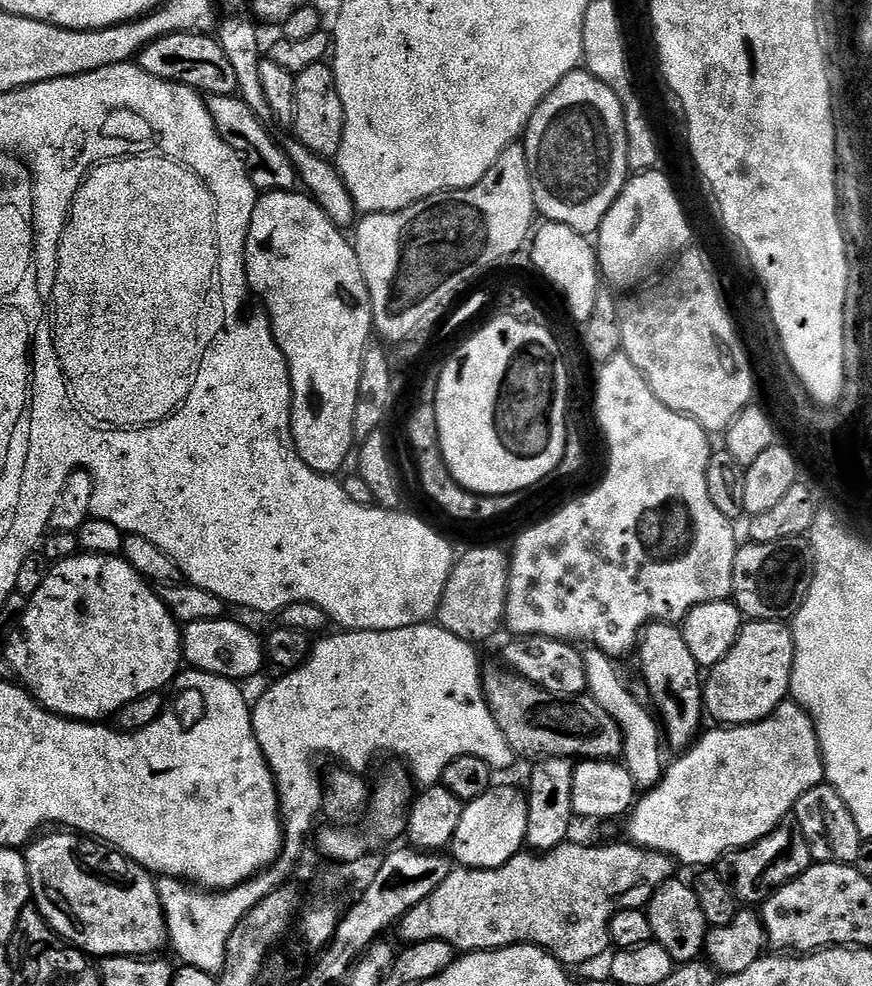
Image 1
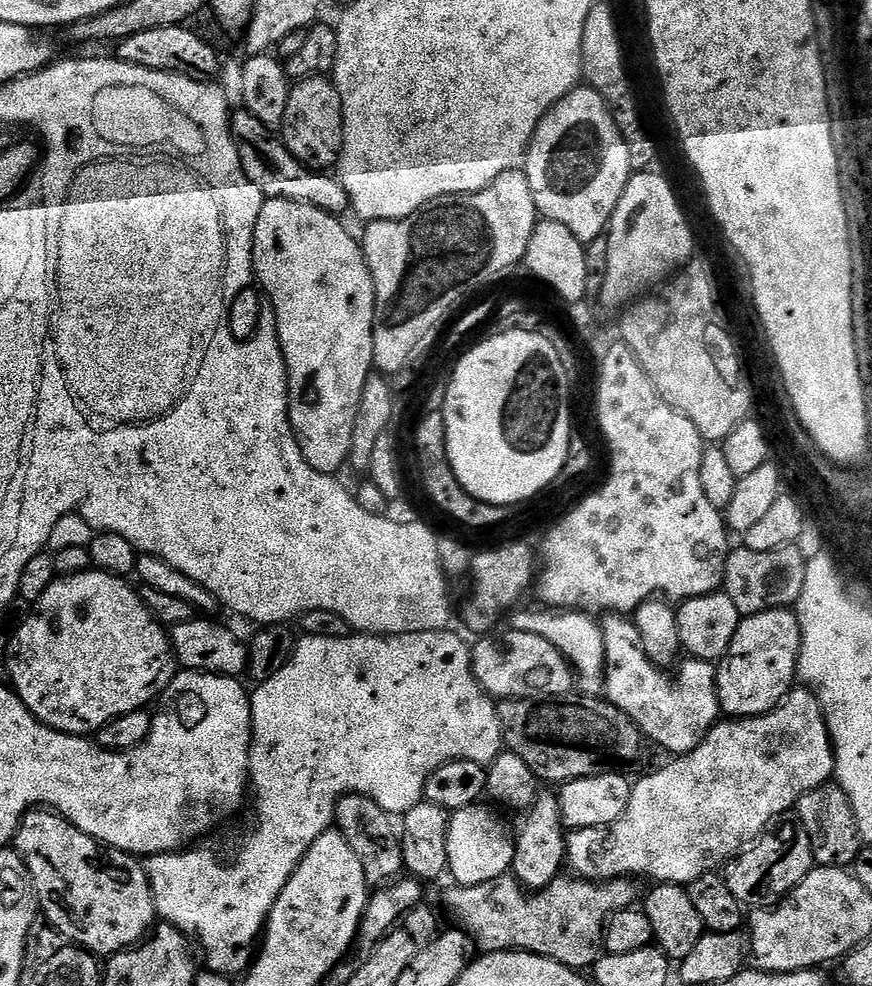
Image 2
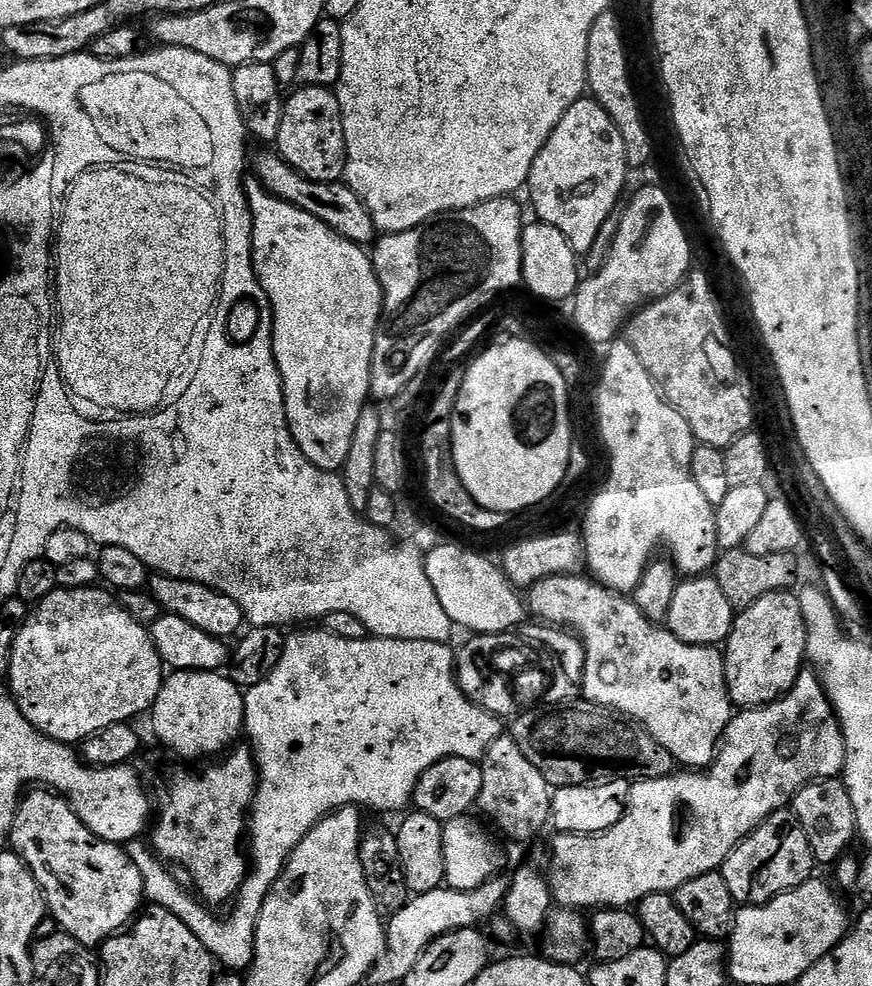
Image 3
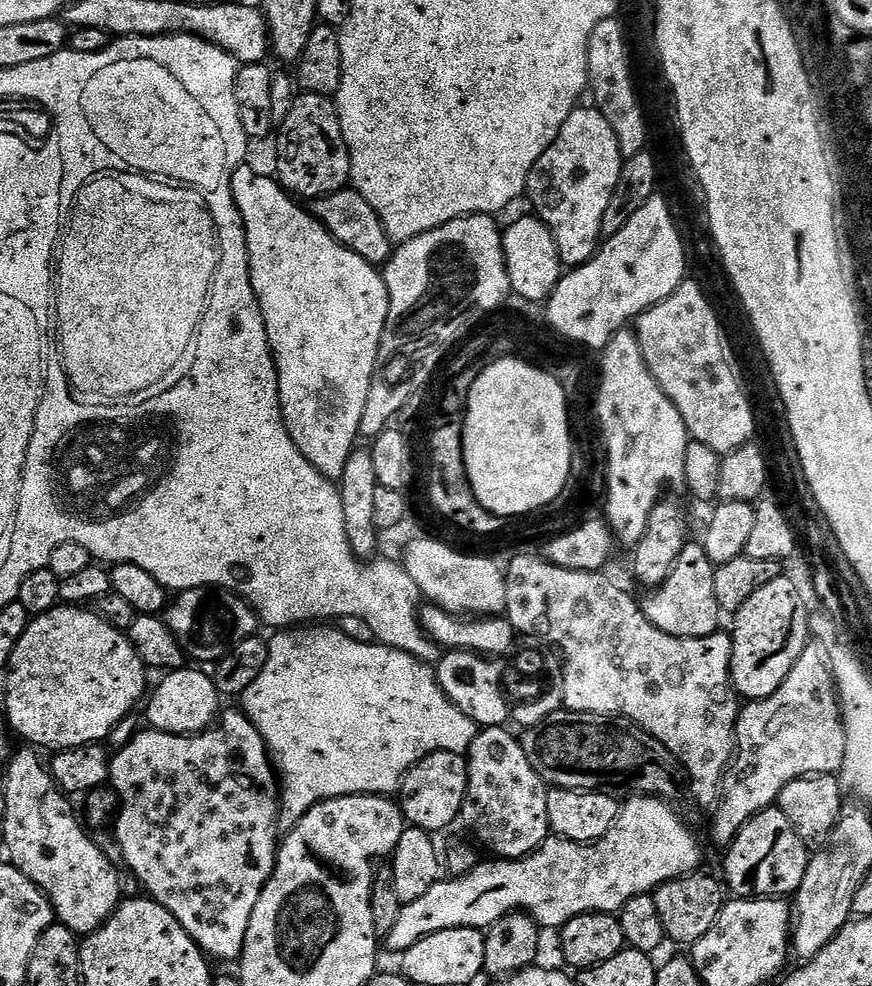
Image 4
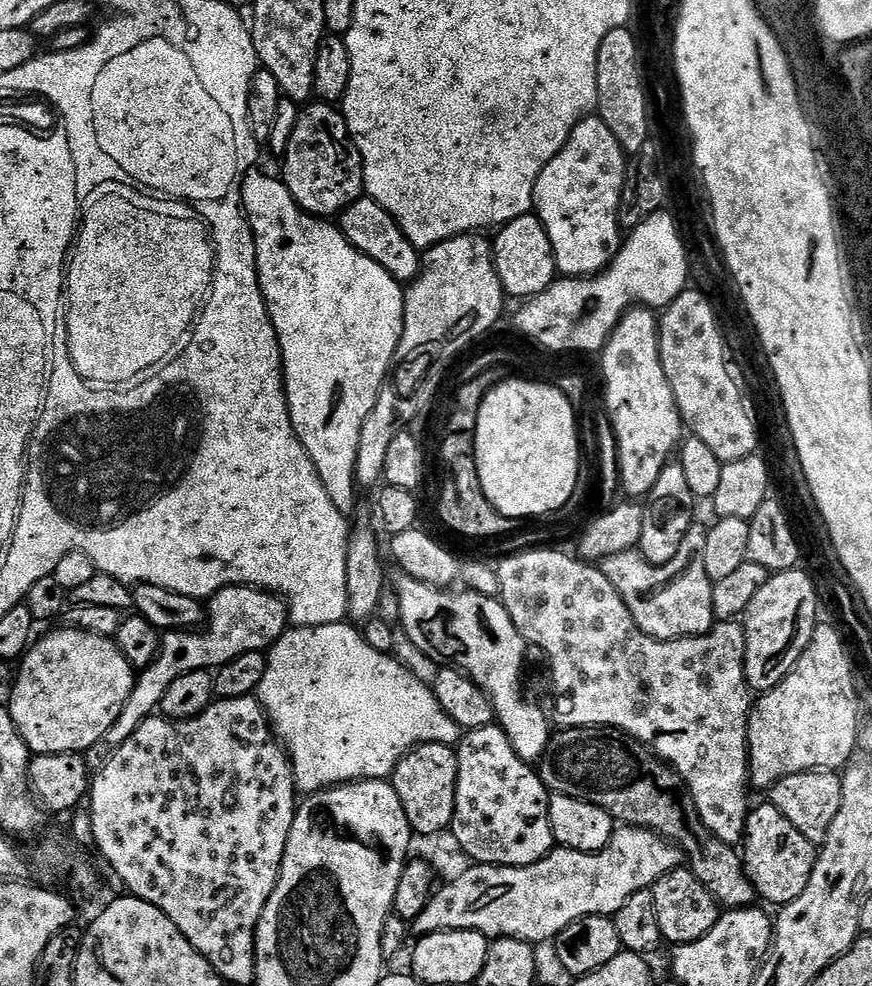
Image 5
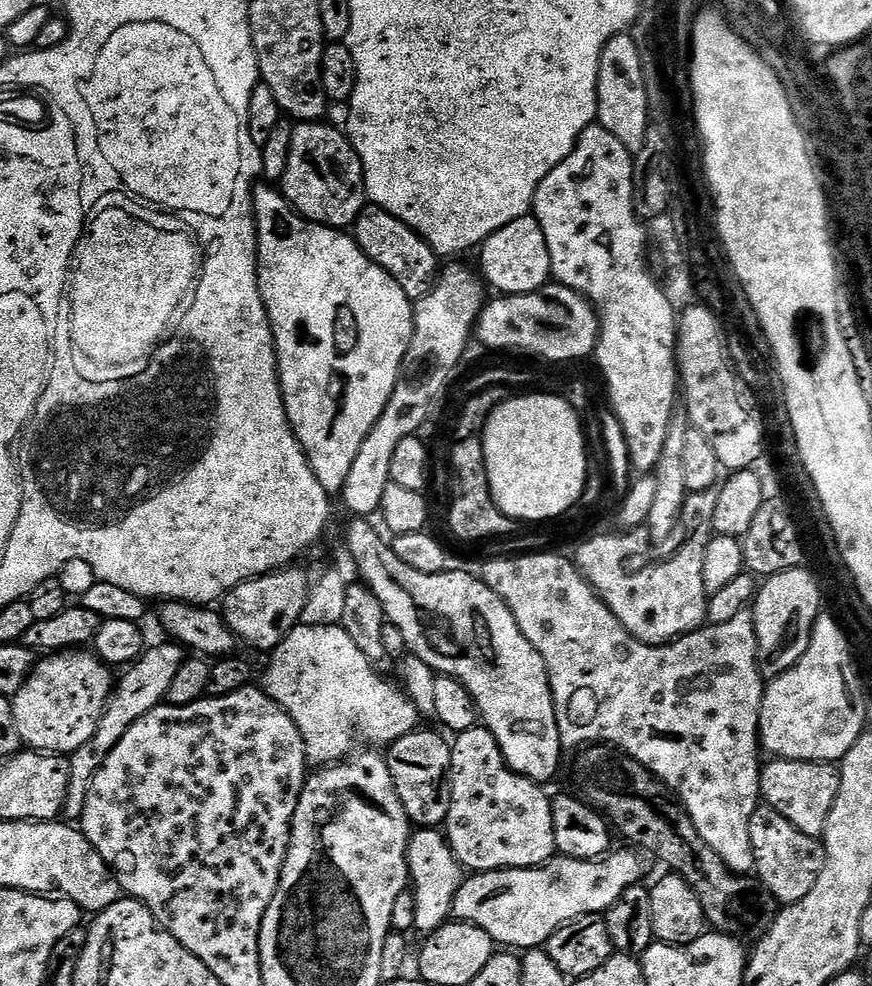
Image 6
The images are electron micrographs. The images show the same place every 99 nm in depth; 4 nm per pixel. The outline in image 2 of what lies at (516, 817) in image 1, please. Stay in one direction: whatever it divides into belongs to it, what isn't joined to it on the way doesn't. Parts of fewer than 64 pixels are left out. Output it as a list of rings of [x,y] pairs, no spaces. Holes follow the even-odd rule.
[[[472,805],[449,817],[447,832],[448,872],[459,887],[481,885],[507,875],[513,864],[515,839],[507,826],[485,805]]]

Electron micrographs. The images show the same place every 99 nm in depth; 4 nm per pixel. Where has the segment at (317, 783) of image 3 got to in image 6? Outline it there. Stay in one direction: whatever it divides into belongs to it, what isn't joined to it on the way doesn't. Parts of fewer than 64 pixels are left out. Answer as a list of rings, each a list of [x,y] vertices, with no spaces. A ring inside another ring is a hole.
[[[307,622],[297,624],[269,657],[270,664],[262,687],[272,700],[278,702],[280,708],[294,718],[294,726],[302,734],[302,742],[306,746],[306,758],[312,766],[331,766],[353,755],[352,732],[360,740],[369,740],[369,745],[387,746],[398,738],[417,731],[421,727],[420,711],[408,693],[396,688],[388,680],[379,676],[377,669],[358,650],[351,640],[350,634],[339,624],[314,626]]]

